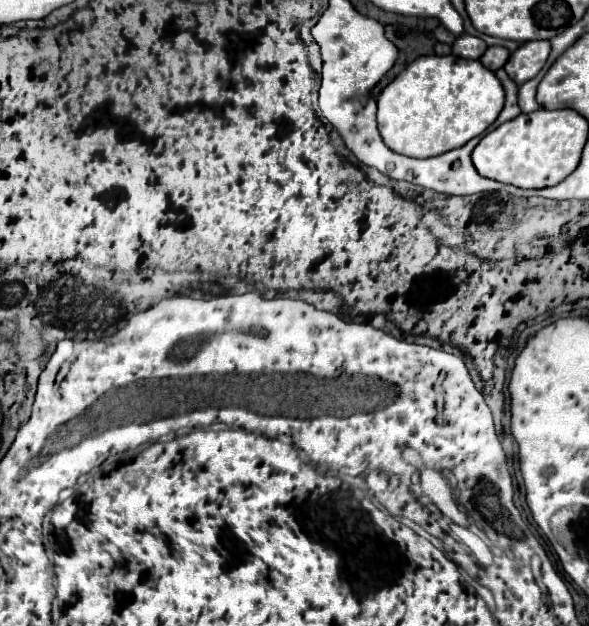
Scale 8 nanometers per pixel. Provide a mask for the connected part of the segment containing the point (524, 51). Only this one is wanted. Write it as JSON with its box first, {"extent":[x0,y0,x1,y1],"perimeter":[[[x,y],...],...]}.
{"extent":[504,41,550,85],"perimeter":[[[528,41],[528,43],[522,43],[510,55],[504,69],[516,85],[522,85],[528,79],[538,75],[538,71],[544,67],[548,55],[550,55],[550,41]]]}

